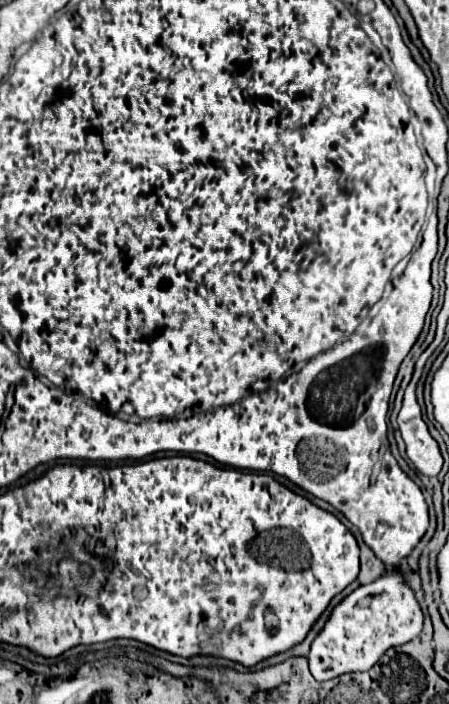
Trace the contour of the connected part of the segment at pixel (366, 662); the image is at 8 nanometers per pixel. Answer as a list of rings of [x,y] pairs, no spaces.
[[[391,571],[371,585],[357,587],[333,607],[307,655],[311,675],[317,681],[327,681],[343,673],[367,671],[389,647],[411,641],[421,631],[421,625],[423,613],[413,597],[413,591],[405,585],[399,573]]]

